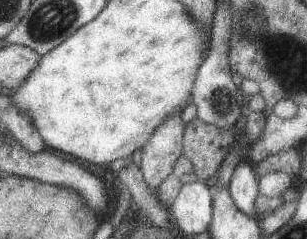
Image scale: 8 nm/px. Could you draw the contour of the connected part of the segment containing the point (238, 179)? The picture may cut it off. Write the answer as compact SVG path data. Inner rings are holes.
M242 160L236 164L228 184L228 193L236 205L236 209L248 217L254 215L254 203L259 194L258 179L253 164Z

